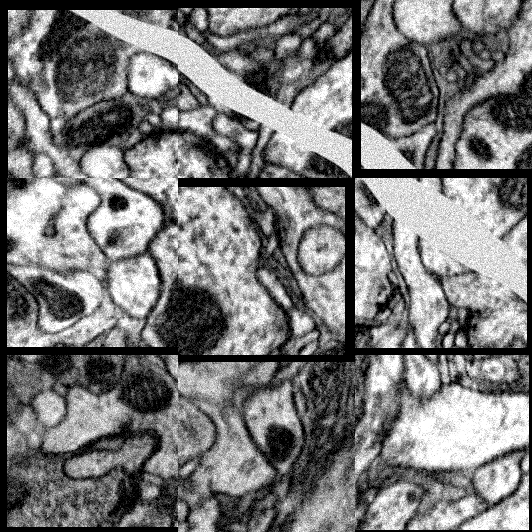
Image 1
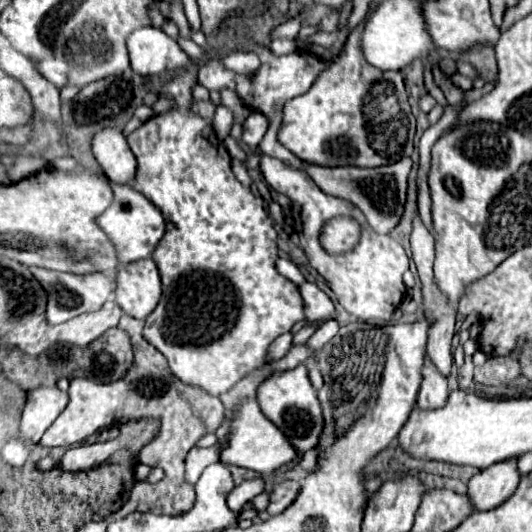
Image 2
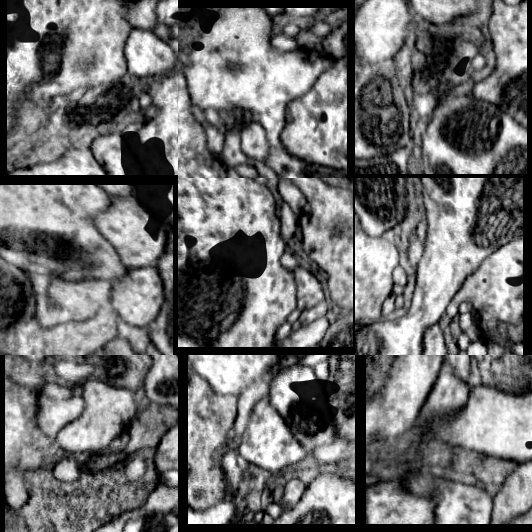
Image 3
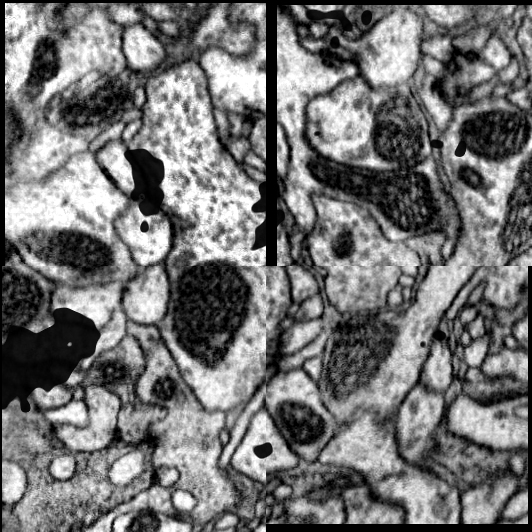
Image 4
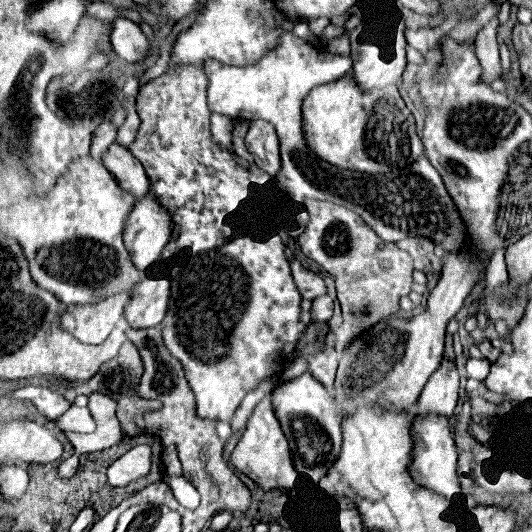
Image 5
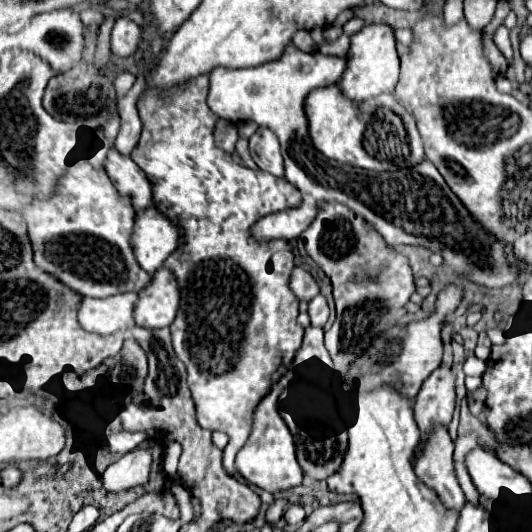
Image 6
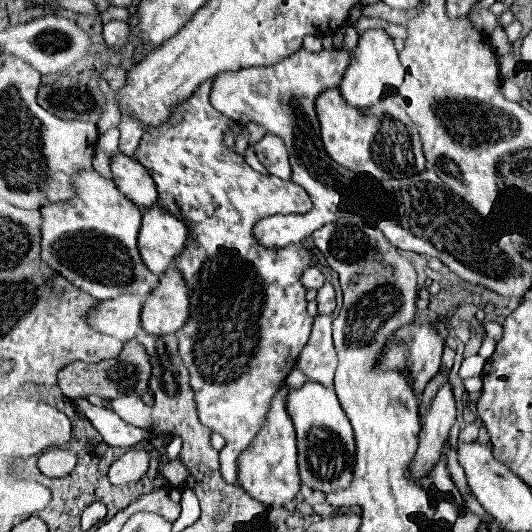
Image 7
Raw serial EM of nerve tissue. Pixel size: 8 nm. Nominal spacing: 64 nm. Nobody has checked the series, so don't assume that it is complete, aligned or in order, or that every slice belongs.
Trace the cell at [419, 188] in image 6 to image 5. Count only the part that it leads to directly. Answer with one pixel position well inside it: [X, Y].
[411, 203]

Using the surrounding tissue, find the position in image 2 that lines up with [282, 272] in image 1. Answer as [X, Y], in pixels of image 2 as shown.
[297, 257]

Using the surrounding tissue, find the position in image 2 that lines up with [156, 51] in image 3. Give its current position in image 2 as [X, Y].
[157, 46]

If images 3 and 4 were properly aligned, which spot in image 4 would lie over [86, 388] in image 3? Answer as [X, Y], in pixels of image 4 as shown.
[81, 391]

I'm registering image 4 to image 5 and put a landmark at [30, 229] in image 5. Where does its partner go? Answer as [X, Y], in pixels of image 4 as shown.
[27, 221]

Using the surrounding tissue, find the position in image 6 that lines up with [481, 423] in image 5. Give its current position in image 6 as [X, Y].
[478, 419]

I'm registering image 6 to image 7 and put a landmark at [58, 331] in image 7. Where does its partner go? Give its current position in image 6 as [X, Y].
[65, 334]

